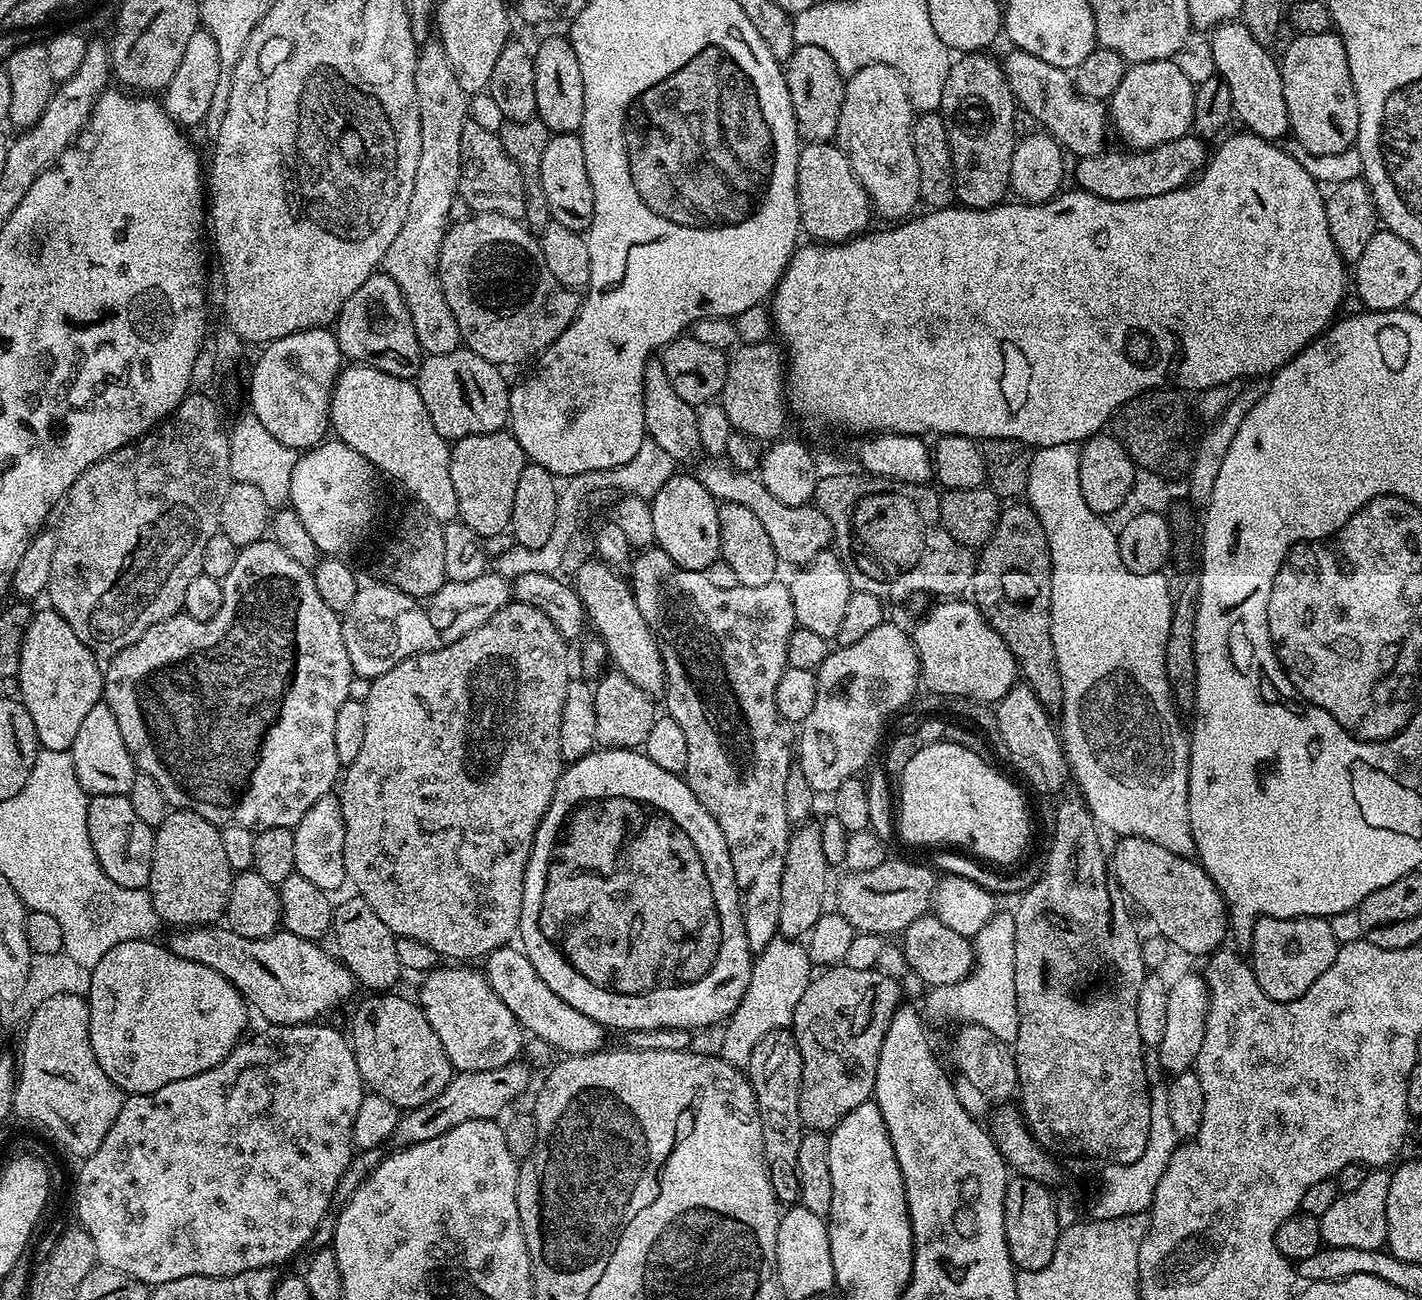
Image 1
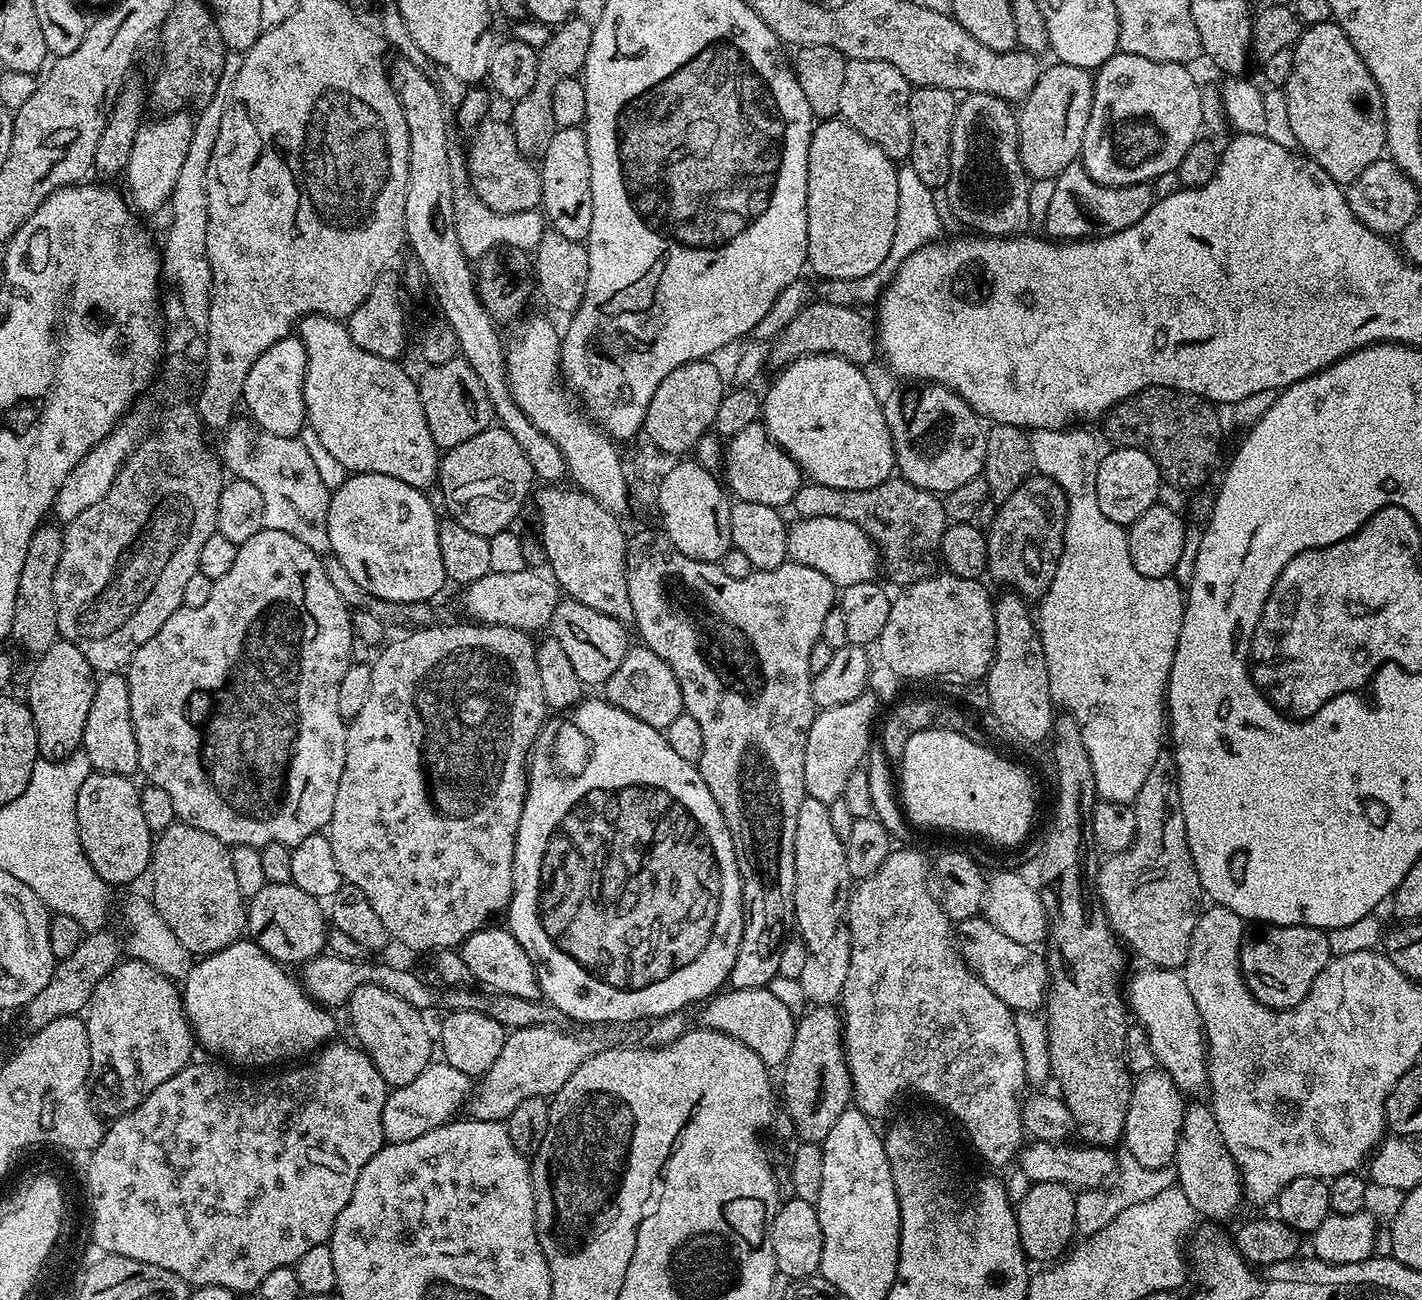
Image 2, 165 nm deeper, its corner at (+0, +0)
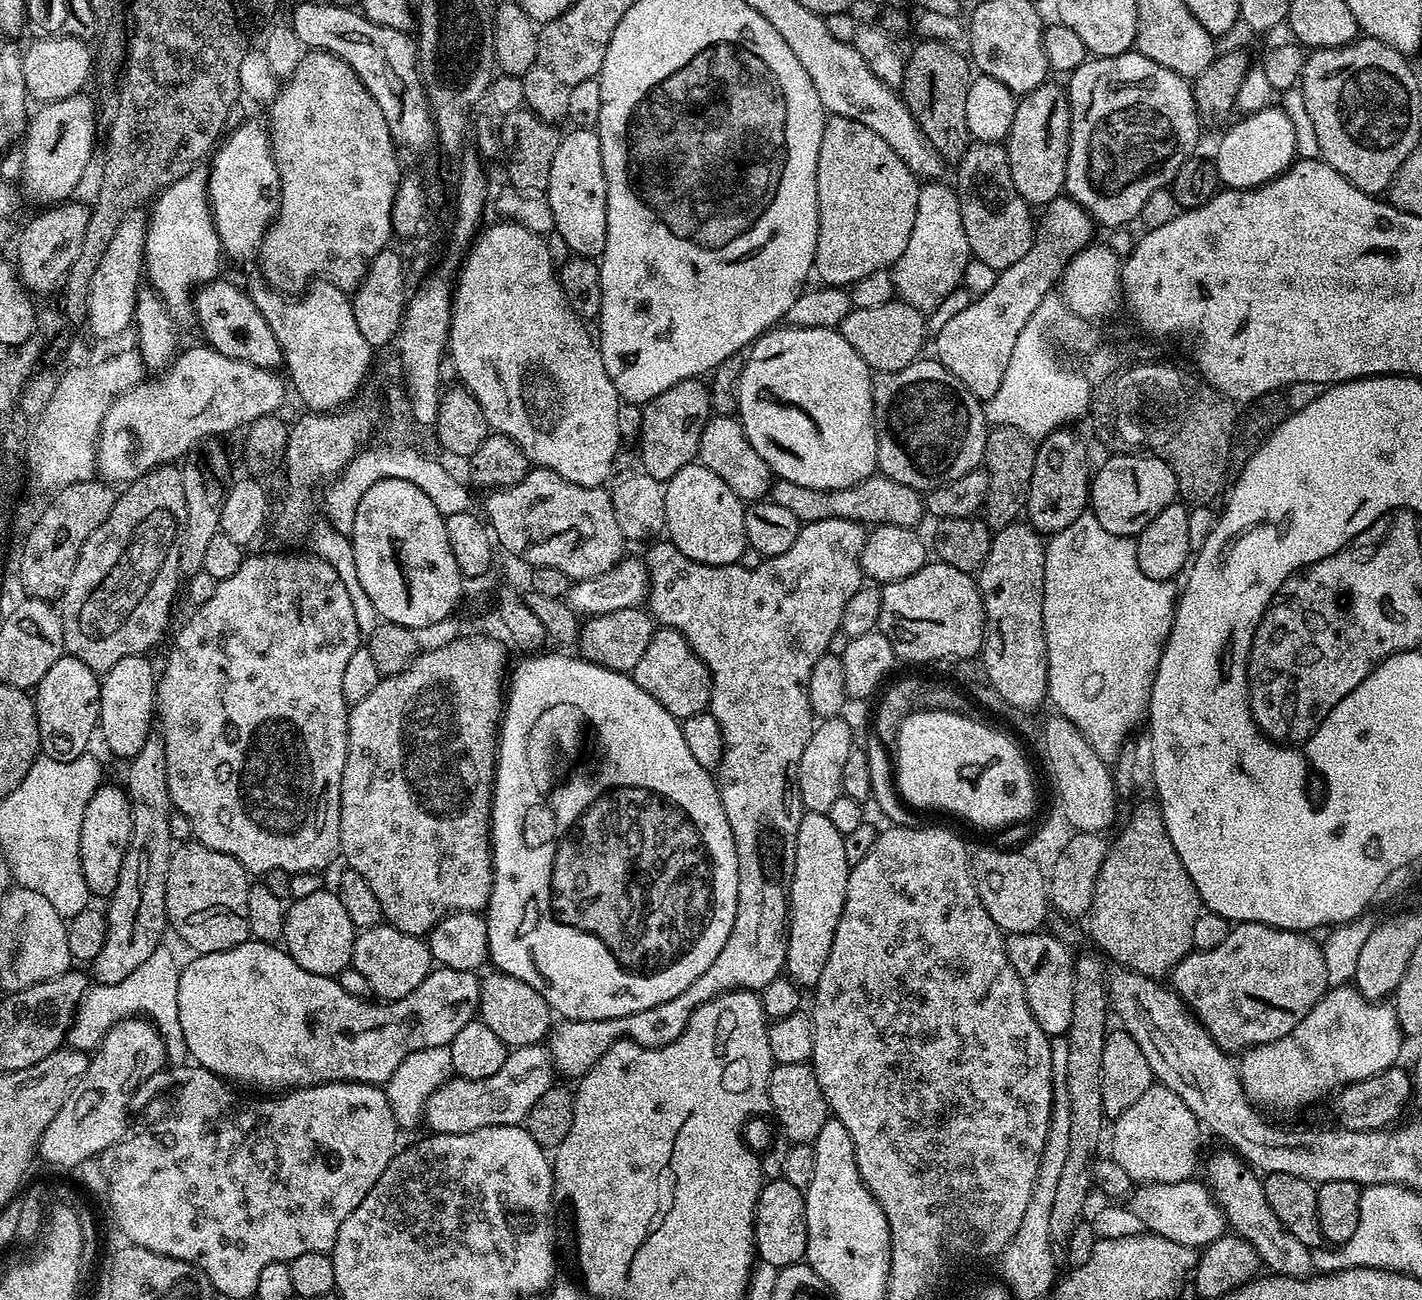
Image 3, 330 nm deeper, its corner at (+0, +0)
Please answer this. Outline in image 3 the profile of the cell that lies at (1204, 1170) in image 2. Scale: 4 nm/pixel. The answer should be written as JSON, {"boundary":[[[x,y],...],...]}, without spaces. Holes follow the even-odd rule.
{"boundary":[[[1224,1151],[1228,1152],[1218,1153],[1209,1162],[1206,1184],[1224,1211],[1227,1223],[1258,1250],[1260,1263],[1269,1273],[1305,1278],[1313,1275],[1313,1249],[1302,1246],[1302,1242],[1298,1242],[1298,1238],[1278,1222],[1278,1214],[1274,1214],[1274,1210],[1270,1210],[1270,1202],[1266,1202],[1263,1179],[1235,1151]]]}

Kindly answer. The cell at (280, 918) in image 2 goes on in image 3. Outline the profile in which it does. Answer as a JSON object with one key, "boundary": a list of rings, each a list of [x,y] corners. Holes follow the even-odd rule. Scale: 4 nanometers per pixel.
{"boundary":[[[321,890],[307,898],[292,900],[287,905],[282,944],[288,955],[294,958],[294,962],[302,966],[302,970],[336,978],[352,963],[357,933],[358,929],[354,922],[350,922],[350,914],[346,914],[346,909],[335,891]]]}

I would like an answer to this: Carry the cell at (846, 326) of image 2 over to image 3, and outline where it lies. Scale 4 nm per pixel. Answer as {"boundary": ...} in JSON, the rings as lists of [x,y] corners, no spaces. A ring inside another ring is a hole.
{"boundary":[[[893,298],[884,305],[873,306],[870,309],[853,307],[838,325],[838,331],[846,338],[846,342],[850,342],[850,346],[854,346],[854,350],[858,350],[858,354],[873,373],[879,374],[902,370],[915,360],[921,359],[924,335],[928,332],[924,320],[925,313],[899,298]]]}

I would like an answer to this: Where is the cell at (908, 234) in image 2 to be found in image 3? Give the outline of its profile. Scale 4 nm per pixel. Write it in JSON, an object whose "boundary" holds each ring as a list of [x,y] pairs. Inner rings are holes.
{"boundary":[[[928,182],[921,185],[906,251],[891,271],[895,295],[925,314],[936,309],[959,284],[973,257],[962,226],[960,201],[955,191],[943,184]]]}

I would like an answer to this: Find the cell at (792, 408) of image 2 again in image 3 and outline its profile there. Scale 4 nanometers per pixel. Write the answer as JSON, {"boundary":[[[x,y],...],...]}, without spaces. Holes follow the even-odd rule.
{"boundary":[[[777,326],[768,329],[747,349],[744,369],[738,386],[738,419],[744,427],[746,438],[754,450],[762,457],[762,462],[772,471],[773,477],[786,482],[798,482],[798,486],[810,486],[814,490],[842,490],[854,486],[877,471],[876,462],[876,420],[872,417],[872,382],[874,373],[863,358],[846,342],[846,338],[836,328],[794,328]]]}

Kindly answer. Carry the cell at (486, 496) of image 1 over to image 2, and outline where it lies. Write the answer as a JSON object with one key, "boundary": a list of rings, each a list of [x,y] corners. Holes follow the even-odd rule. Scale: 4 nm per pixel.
{"boundary":[[[499,426],[482,430],[482,434],[474,434],[474,438],[466,438],[466,442],[447,449],[440,458],[438,495],[444,499],[447,515],[474,534],[491,537],[509,531],[516,515],[533,495],[532,484],[534,485],[532,467],[526,454],[522,454],[522,446],[518,446],[518,442],[514,442],[514,438],[510,438],[510,434],[506,434],[506,430]]]}

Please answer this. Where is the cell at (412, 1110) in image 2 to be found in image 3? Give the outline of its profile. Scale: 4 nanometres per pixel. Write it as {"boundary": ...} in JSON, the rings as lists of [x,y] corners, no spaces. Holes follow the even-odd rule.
{"boundary":[[[543,1043],[513,1048],[509,1051],[506,1062],[502,1062],[502,1070],[498,1070],[498,1074],[490,1074],[490,1078],[448,1079],[428,1099],[428,1104],[424,1107],[423,1123],[428,1123],[433,1133],[446,1134],[462,1134],[503,1124],[523,1125],[530,1110],[534,1110],[534,1102],[538,1102],[546,1090],[554,1087],[552,1076],[554,1077],[552,1053]]]}

